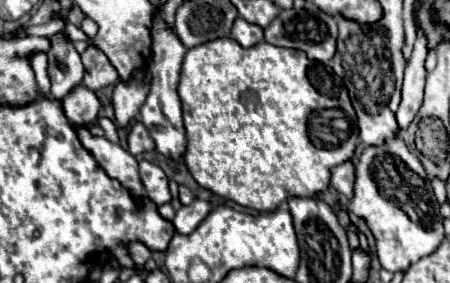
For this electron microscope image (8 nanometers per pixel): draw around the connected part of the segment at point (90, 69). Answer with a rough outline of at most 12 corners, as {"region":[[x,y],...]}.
{"region":[[89,45],[81,55],[83,85],[101,89],[115,85],[119,73],[103,51]]}

